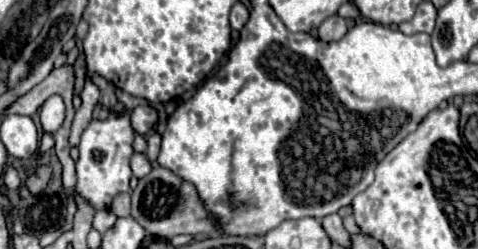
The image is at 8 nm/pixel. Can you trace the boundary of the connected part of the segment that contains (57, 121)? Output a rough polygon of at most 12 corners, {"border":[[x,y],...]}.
{"border":[[53,95],[40,108],[45,132],[57,132],[65,119],[65,104]]}

